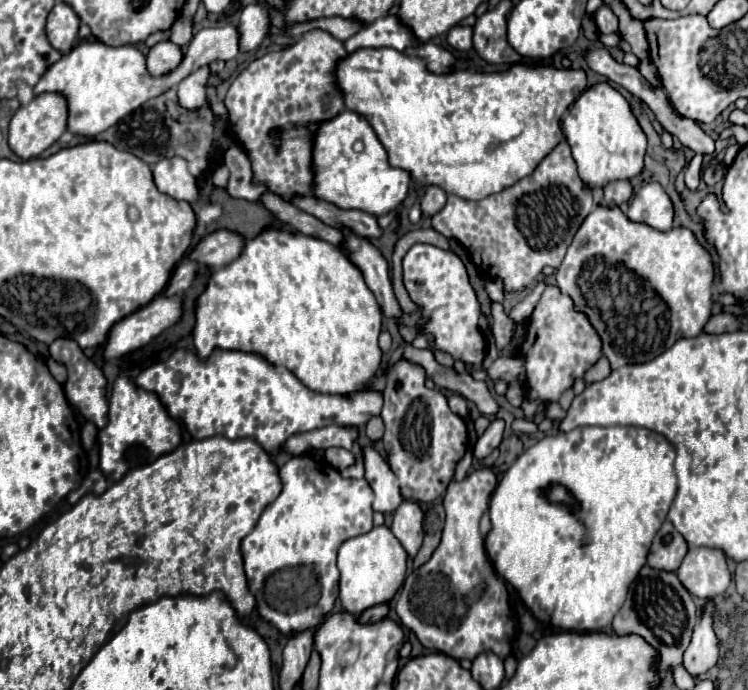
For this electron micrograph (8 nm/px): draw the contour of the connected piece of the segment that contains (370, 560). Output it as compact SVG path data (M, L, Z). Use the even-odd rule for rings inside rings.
M380 525L372 527L368 533L352 537L342 543L338 551L338 569L340 569L340 601L346 611L360 615L364 609L390 601L396 591L402 587L406 577L408 555L398 543L390 527Z

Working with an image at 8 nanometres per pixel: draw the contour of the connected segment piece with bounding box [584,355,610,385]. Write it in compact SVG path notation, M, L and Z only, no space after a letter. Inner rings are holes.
M602 355L602 357L586 371L584 381L586 381L586 385L590 385L590 383L594 383L594 381L604 379L608 373L610 373L610 363L608 363L608 359Z

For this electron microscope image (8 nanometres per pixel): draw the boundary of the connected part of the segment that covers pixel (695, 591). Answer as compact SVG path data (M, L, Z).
M690 547L678 569L678 579L696 597L712 599L720 595L732 581L726 553L712 547Z

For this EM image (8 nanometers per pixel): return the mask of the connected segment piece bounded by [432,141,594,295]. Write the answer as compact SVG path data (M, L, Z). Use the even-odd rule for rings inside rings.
M562 141L540 161L532 175L500 193L480 201L450 195L444 209L432 217L432 229L460 241L470 251L482 277L500 277L504 291L516 295L538 283L544 267L558 269L562 265L574 231L578 231L592 209L592 193L578 177L568 141Z

